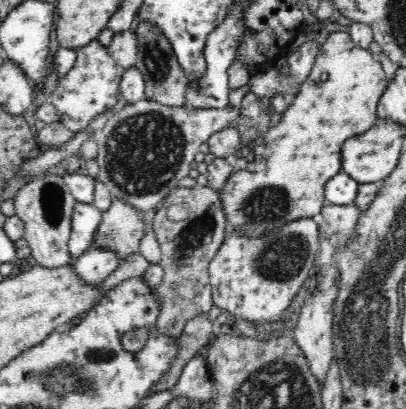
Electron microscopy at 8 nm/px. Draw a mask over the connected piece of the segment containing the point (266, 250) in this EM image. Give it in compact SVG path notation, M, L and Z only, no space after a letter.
M312 218L284 223L275 232L266 233L261 238L227 233L223 246L208 267L212 306L246 321L279 320L303 280L310 275L313 258L319 250L318 225Z

